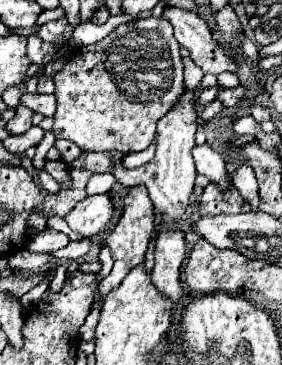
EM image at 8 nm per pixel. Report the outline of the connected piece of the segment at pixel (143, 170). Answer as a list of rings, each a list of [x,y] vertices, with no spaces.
[[[185,91],[183,99],[163,115],[157,123],[157,153],[153,161],[149,161],[143,167],[137,169],[123,169],[121,165],[113,169],[111,157],[107,153],[81,153],[79,159],[73,161],[71,167],[85,167],[95,173],[113,173],[123,187],[127,185],[145,185],[149,189],[149,197],[155,205],[155,211],[161,213],[161,223],[159,223],[159,235],[155,239],[155,267],[151,271],[151,281],[153,285],[171,299],[175,311],[183,311],[187,305],[183,285],[179,281],[181,277],[181,263],[187,253],[187,243],[185,243],[185,231],[181,229],[181,219],[187,219],[189,213],[189,197],[195,187],[195,161],[191,159],[191,149],[195,147],[195,131],[197,131],[197,113],[193,109],[195,95],[191,91]]]

